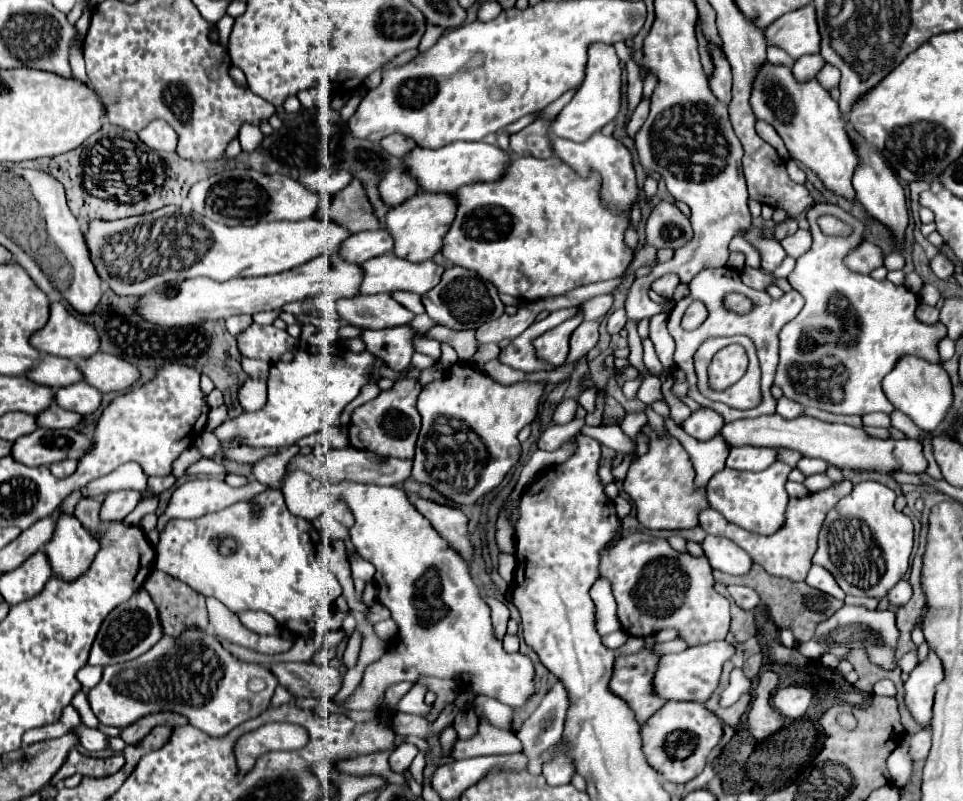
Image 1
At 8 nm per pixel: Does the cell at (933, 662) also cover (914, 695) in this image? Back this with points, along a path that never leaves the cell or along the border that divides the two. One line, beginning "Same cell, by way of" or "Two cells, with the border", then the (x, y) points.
Same cell, by way of (919, 678)

